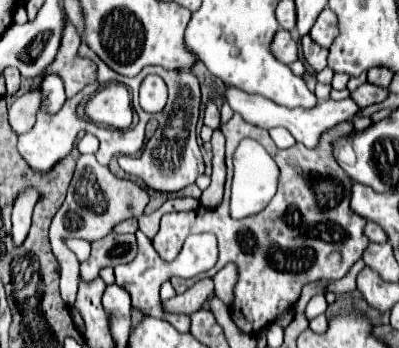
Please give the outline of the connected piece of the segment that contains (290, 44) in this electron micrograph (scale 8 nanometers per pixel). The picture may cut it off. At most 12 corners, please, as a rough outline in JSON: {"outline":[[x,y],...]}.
{"outline":[[280,29],[272,41],[272,53],[282,63],[298,61],[298,41]]}

